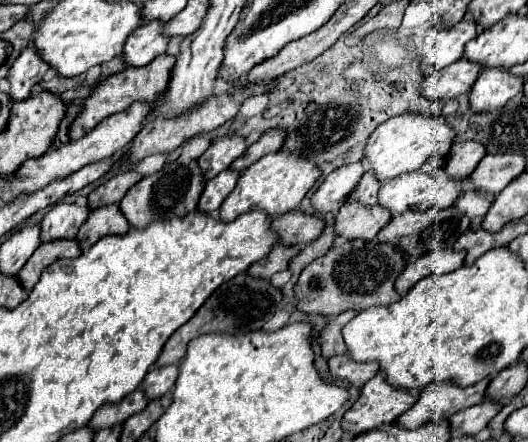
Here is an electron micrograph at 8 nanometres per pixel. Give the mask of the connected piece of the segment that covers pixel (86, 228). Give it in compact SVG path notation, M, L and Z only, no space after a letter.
M110 204L110 206L102 206L102 208L92 210L88 220L78 230L76 238L82 246L82 250L88 250L102 236L106 236L106 234L124 234L128 228L130 228L130 224L124 218L124 214L120 212L120 206Z

